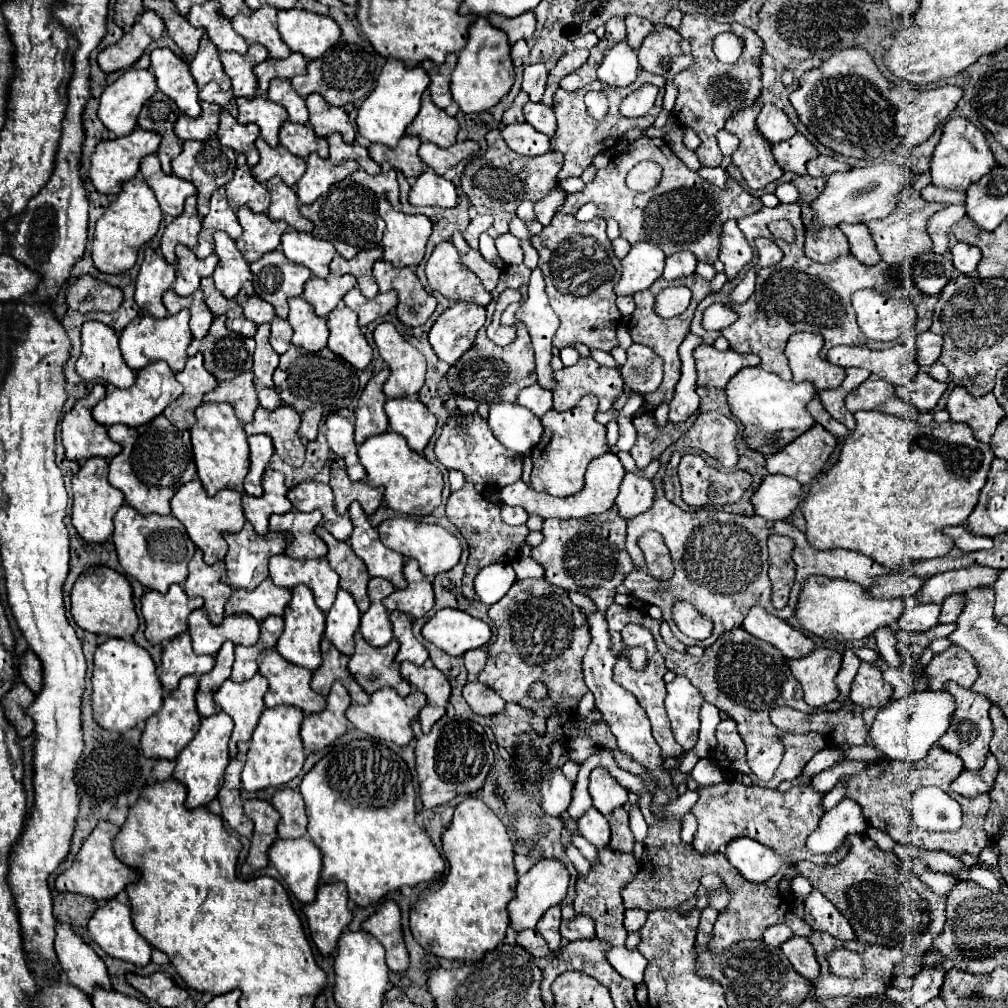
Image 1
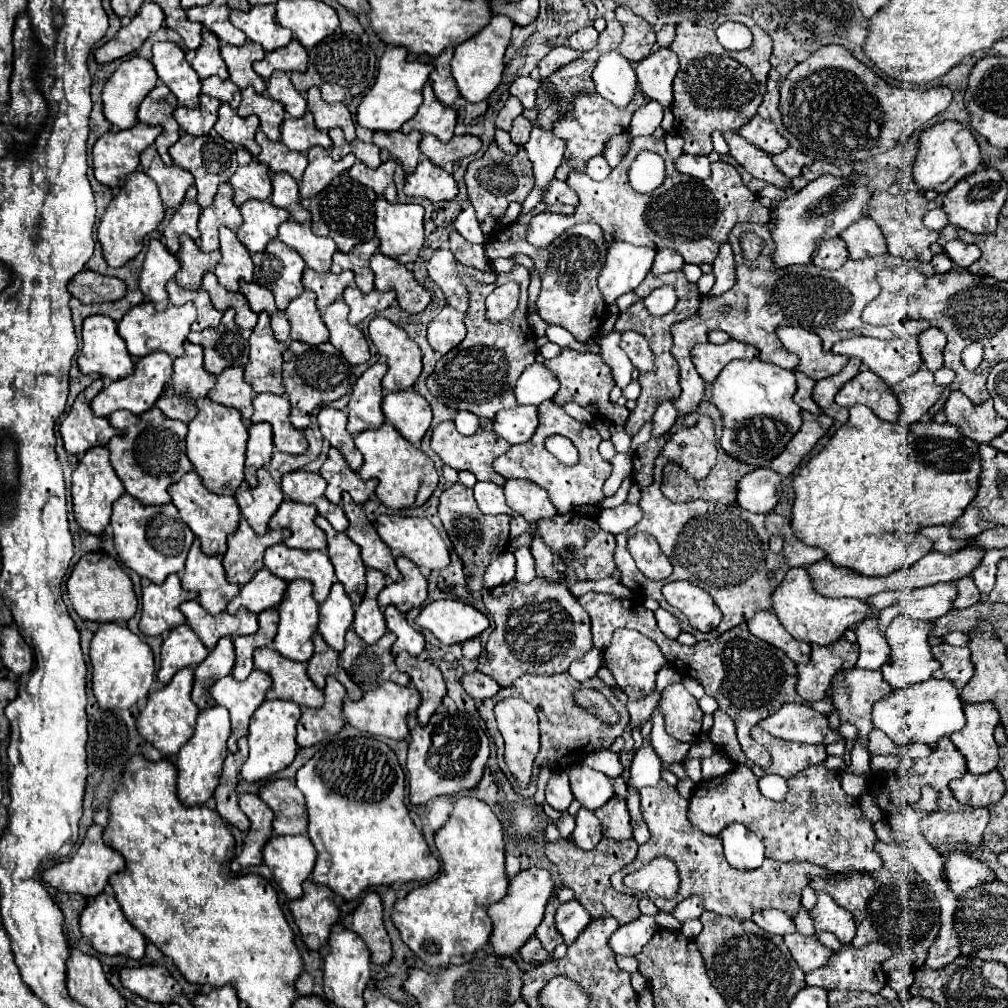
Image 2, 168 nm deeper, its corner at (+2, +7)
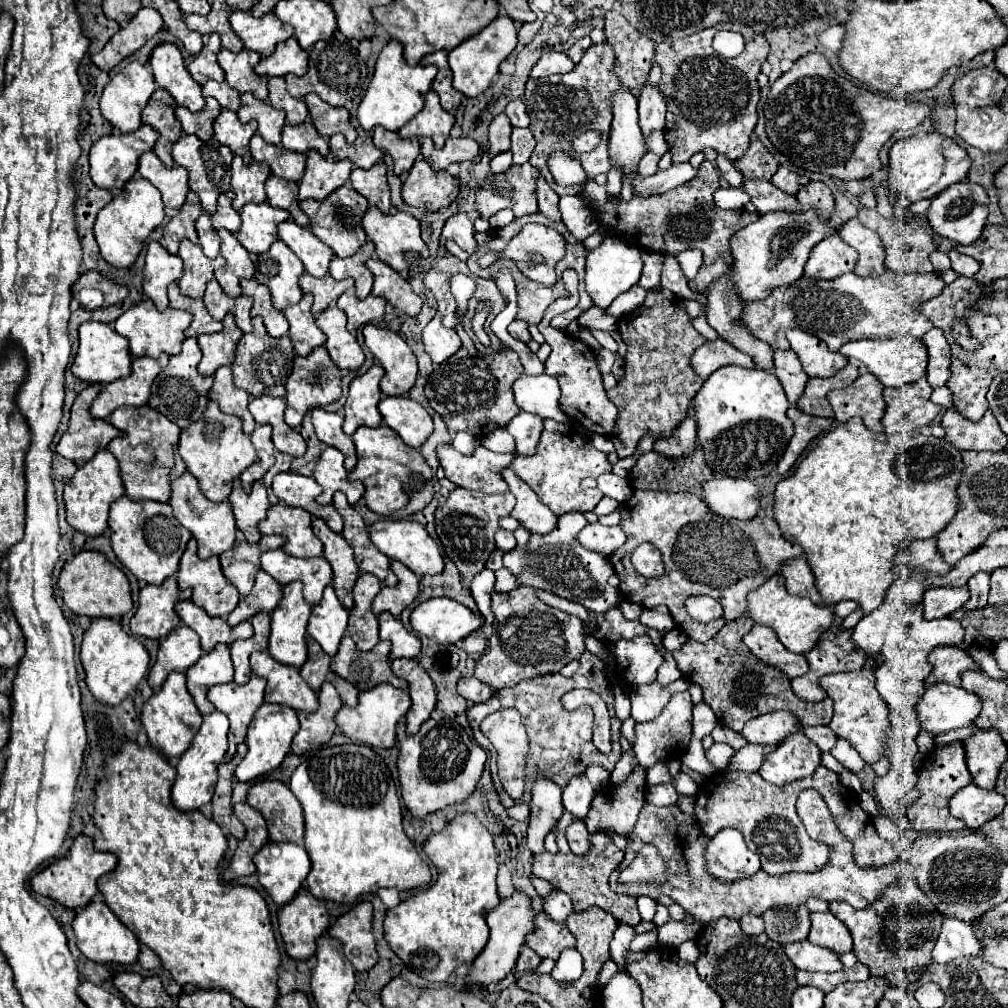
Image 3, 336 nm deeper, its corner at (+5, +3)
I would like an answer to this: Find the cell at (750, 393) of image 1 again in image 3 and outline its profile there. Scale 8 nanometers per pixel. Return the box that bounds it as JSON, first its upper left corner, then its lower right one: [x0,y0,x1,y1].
[695,369,793,479]

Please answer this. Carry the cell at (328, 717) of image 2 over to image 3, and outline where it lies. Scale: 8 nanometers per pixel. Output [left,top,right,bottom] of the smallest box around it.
[291,683,343,755]

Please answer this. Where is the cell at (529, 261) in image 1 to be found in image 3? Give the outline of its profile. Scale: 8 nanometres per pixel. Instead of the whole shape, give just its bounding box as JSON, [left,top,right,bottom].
[537,175,561,221]

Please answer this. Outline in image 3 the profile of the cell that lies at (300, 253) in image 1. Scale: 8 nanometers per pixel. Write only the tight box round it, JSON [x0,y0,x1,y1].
[279,219,333,277]

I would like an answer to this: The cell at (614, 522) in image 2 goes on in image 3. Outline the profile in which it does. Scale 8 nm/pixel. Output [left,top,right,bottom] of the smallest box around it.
[579,521,627,555]

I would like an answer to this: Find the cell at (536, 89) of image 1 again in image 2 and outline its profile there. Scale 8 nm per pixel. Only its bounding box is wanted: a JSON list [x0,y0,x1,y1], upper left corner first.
[510,77,538,109]

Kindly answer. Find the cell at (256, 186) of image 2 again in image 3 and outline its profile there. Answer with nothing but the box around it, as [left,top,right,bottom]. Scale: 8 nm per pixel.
[231,155,269,211]

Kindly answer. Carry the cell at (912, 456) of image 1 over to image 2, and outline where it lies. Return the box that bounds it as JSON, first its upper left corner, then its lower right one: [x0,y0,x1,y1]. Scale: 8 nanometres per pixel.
[792,405,980,577]

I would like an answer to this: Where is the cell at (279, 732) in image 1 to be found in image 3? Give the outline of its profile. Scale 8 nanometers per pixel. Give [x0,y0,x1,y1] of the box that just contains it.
[235,703,299,781]

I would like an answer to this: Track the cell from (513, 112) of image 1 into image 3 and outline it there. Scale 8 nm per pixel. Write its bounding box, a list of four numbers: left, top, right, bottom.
[489,115,511,157]

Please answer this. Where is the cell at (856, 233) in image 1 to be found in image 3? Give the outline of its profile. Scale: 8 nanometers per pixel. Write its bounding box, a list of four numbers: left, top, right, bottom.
[839,217,885,277]

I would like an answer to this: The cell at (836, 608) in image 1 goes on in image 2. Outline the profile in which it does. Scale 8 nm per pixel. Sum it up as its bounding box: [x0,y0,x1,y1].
[772,567,872,645]

